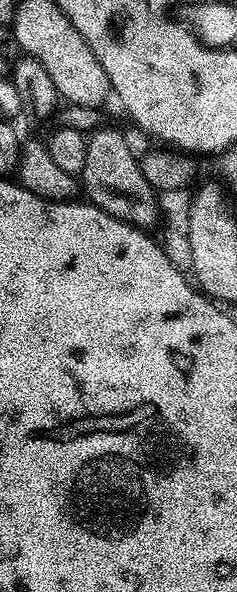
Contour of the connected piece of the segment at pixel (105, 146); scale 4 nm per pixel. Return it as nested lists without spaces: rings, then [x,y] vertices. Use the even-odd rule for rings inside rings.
[[[101,129],[93,135],[91,133],[88,141],[86,164],[79,176],[88,202],[133,227],[151,229],[151,226],[157,225],[161,215],[157,206],[157,193],[142,173],[140,160],[136,154],[133,155],[124,135],[115,129]]]

